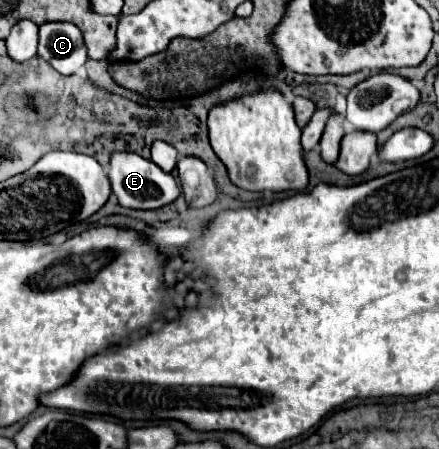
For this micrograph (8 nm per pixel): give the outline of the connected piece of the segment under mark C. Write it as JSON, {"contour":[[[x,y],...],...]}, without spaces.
{"contour":[[[47,22],[39,28],[37,54],[63,76],[75,74],[87,62],[81,30],[65,22]]]}

